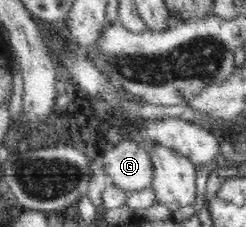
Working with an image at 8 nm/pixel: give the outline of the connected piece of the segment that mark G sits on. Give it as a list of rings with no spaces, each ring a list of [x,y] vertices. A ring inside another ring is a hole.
[[[123,140],[113,149],[105,150],[104,171],[112,179],[113,184],[126,191],[138,191],[152,184],[153,167],[147,151],[134,140]]]

